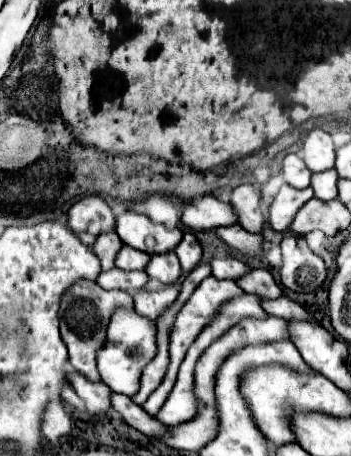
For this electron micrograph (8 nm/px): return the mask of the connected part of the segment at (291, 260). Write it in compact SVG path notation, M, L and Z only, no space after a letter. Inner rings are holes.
M285 236L281 242L281 282L293 292L315 292L327 278L325 262L313 254L301 236Z

